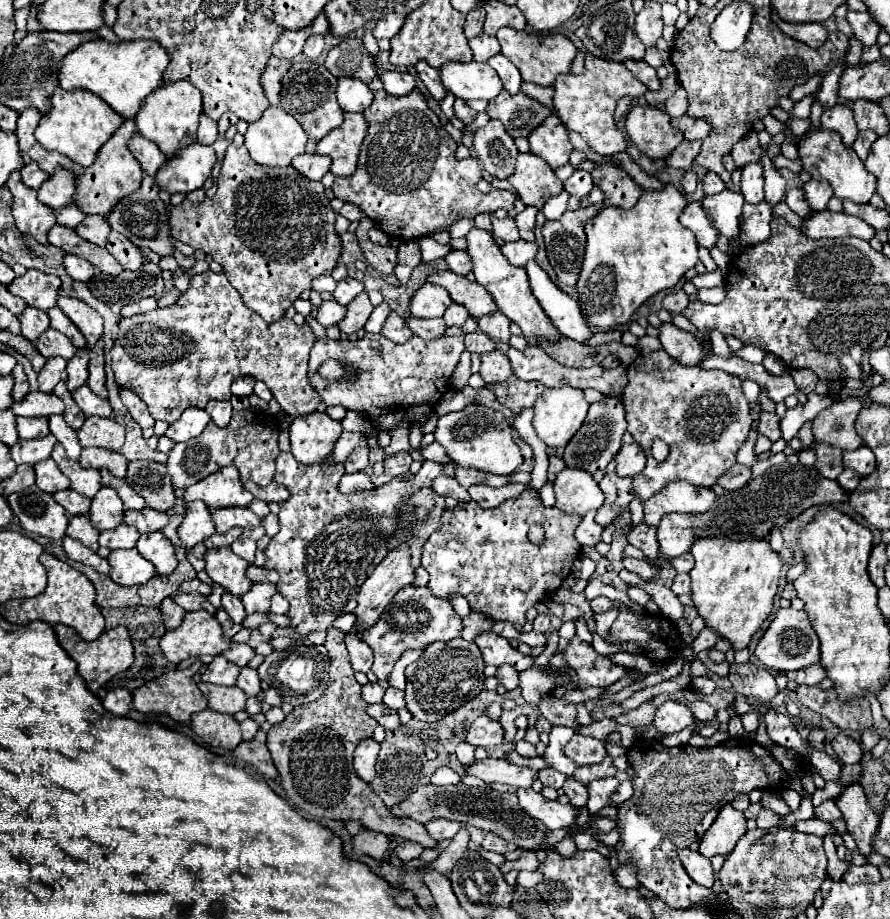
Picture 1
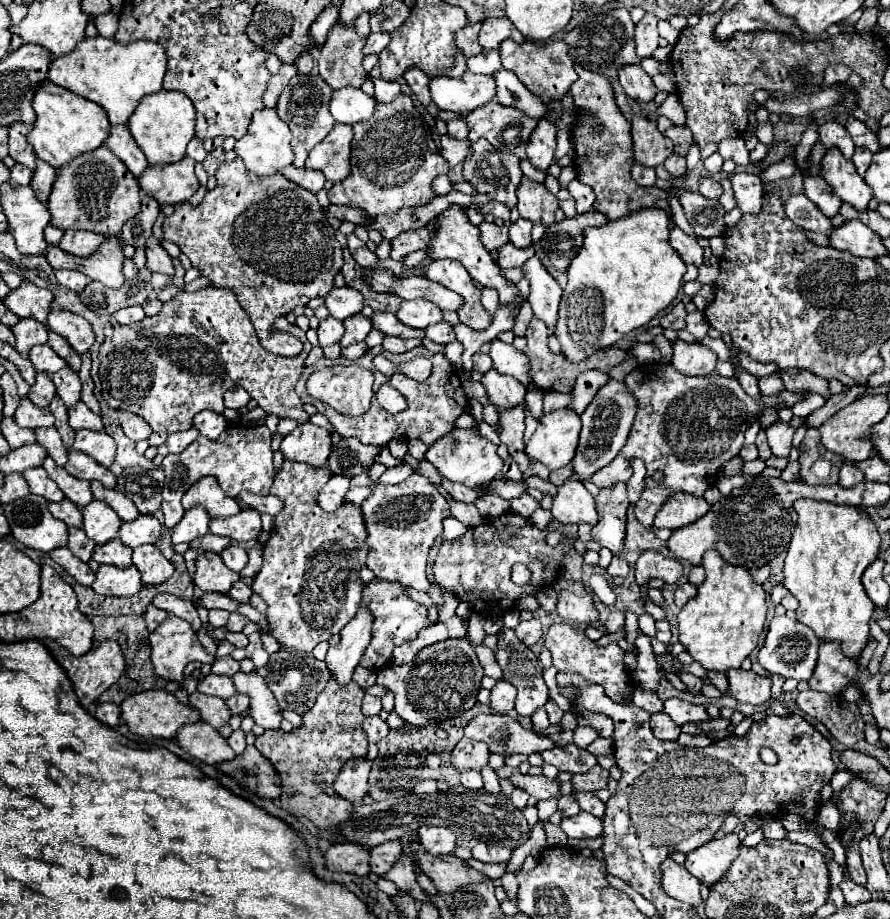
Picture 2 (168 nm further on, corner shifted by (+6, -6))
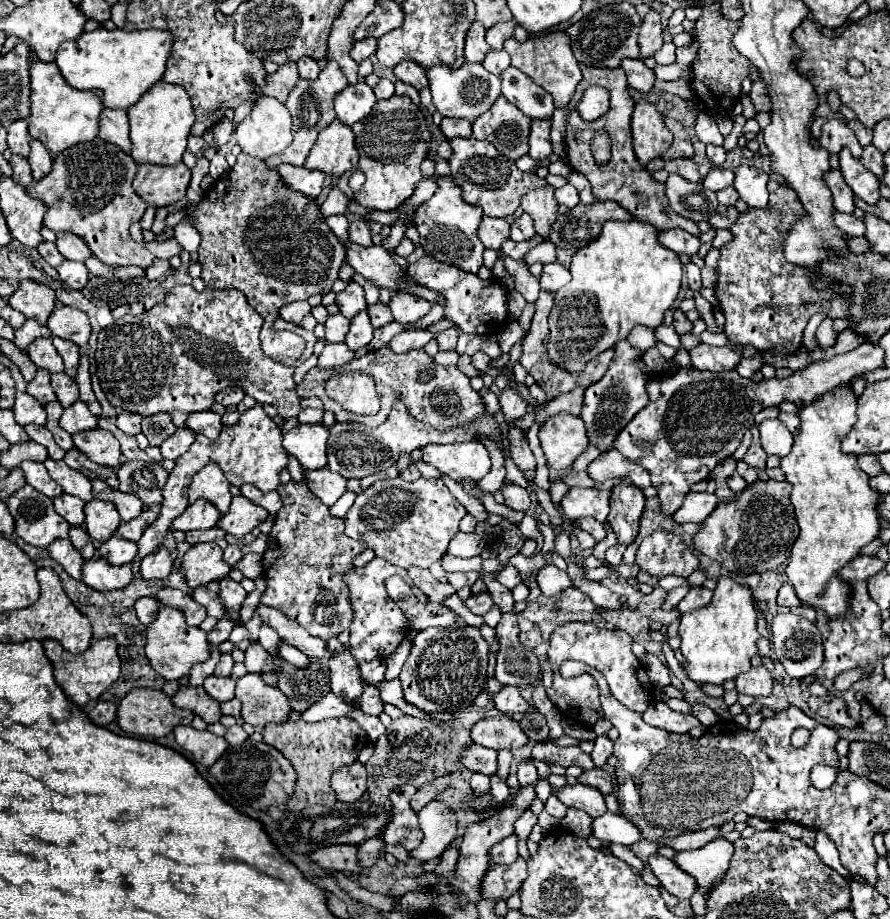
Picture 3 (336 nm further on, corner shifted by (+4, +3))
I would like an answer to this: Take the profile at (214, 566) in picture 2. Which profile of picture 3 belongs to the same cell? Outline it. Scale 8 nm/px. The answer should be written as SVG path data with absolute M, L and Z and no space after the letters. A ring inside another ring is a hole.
M214 542L194 544L182 558L182 570L192 590L228 576L230 566L222 560L222 550Z

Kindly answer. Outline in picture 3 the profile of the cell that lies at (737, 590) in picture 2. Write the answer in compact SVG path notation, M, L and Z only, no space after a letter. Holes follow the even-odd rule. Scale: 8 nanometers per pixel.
M718 578L712 602L700 610L688 612L680 622L682 638L682 668L688 678L696 684L716 684L722 686L726 680L736 680L742 672L750 670L750 660L758 652L756 640L760 638L756 630L758 612L754 608L752 592L734 582L732 578Z

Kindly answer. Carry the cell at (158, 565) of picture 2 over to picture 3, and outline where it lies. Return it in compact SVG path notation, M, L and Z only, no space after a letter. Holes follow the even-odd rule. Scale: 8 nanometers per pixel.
M160 546L142 560L140 576L146 580L162 580L162 578L168 578L168 574L172 572L172 566L174 566L174 560L170 552L164 546Z

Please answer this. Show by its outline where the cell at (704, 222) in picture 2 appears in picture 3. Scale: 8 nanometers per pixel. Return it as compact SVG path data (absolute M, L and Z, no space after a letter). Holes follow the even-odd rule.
M670 174L666 180L666 196L670 208L676 214L694 222L708 220L718 206L716 194L712 190L706 190L702 184L688 182L676 174Z

